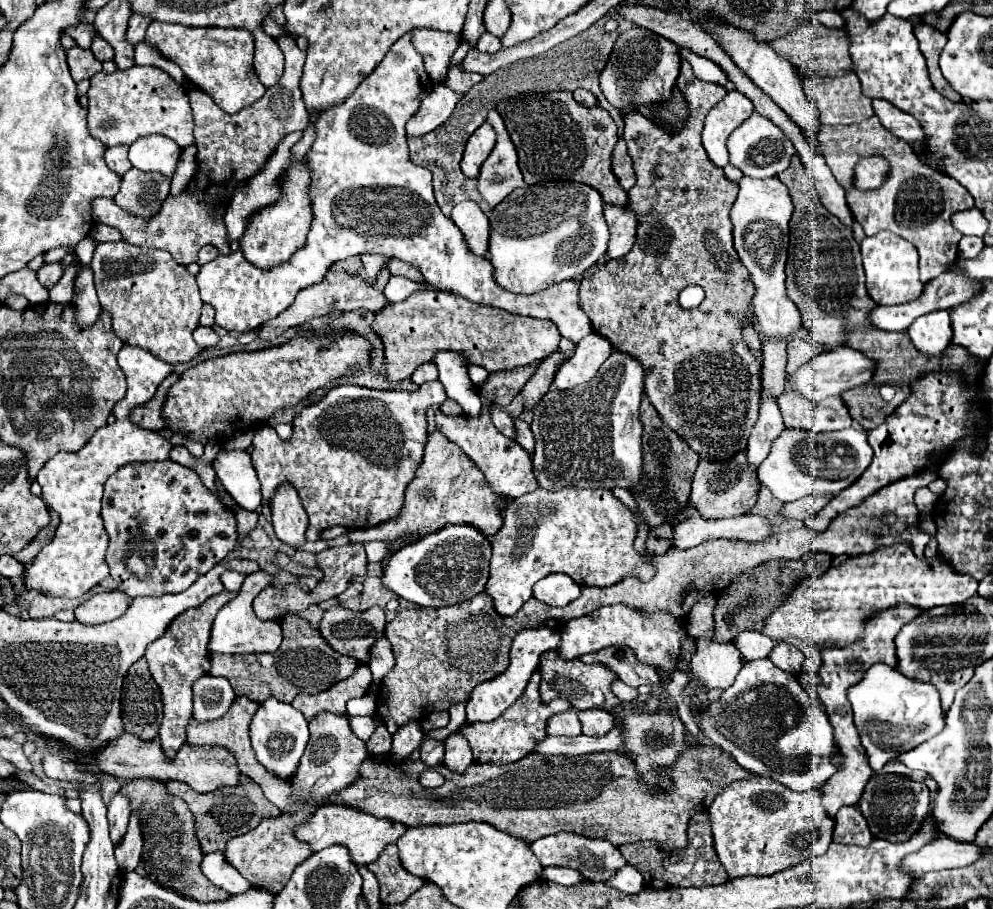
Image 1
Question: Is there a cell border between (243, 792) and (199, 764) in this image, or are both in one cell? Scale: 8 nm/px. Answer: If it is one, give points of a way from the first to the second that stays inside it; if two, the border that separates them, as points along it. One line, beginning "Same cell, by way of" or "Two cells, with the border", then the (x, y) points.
Two cells, with the border (165, 783), (171, 780), (179, 781), (189, 785), (191, 790), (195, 792), (209, 793), (223, 786), (236, 786), (240, 782), (240, 773)

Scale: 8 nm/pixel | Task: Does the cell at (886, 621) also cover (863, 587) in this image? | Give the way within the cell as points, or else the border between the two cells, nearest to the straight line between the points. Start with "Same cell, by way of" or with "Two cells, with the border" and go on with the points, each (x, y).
Two cells, with the border (862, 634), (865, 631), (866, 623), (873, 619), (874, 615), (880, 614), (882, 611), (888, 610), (891, 606), (898, 603), (907, 603)

